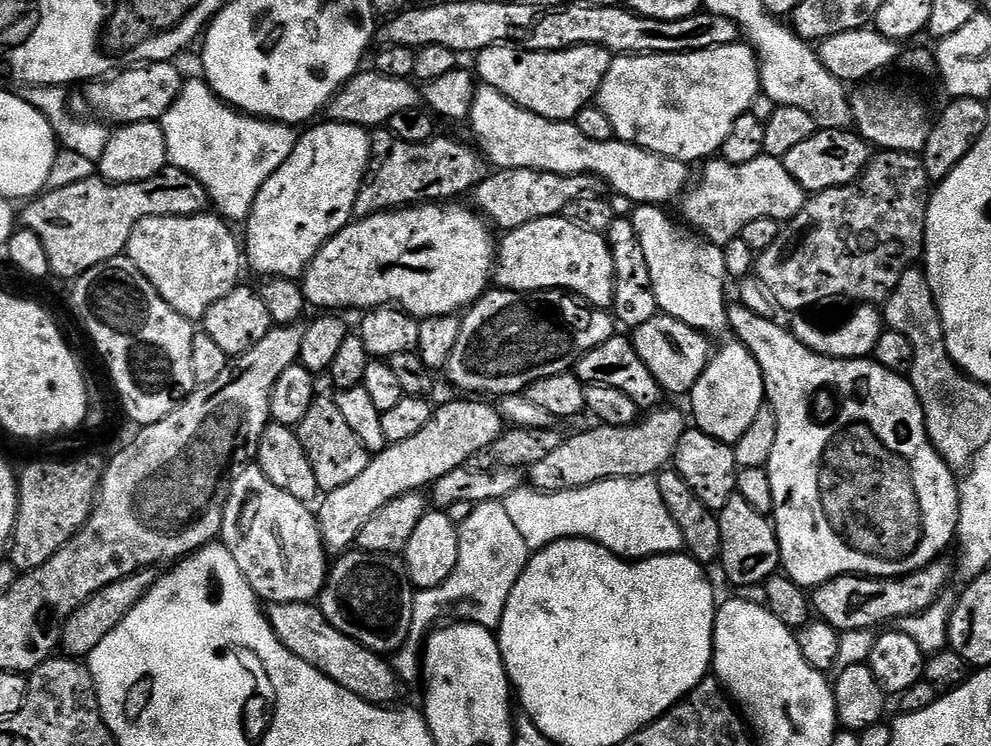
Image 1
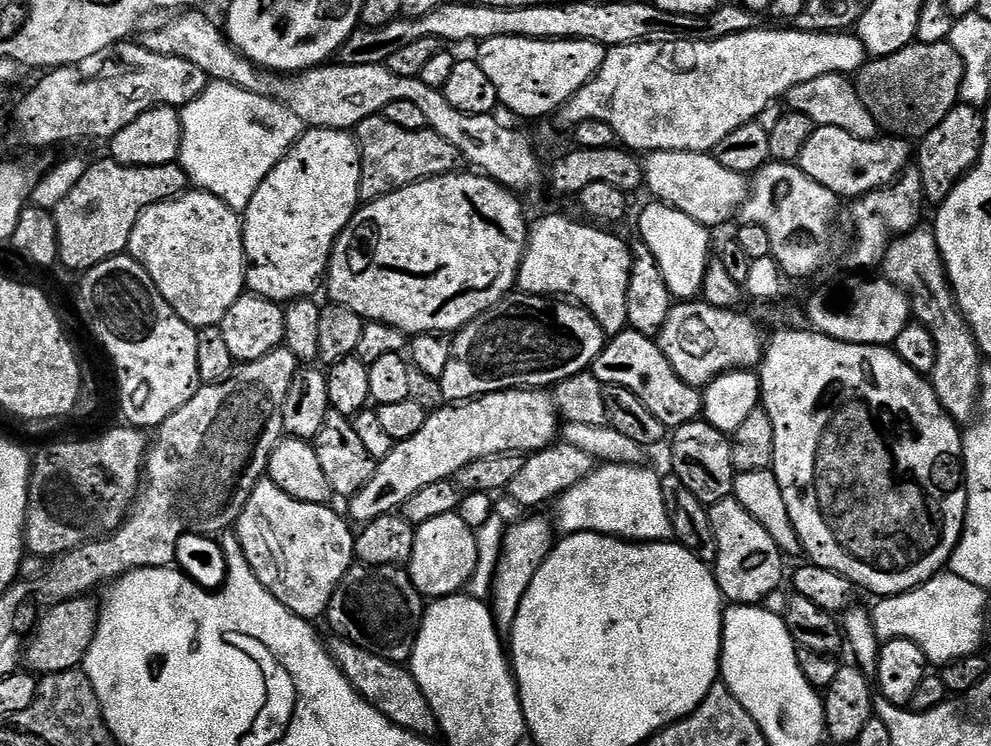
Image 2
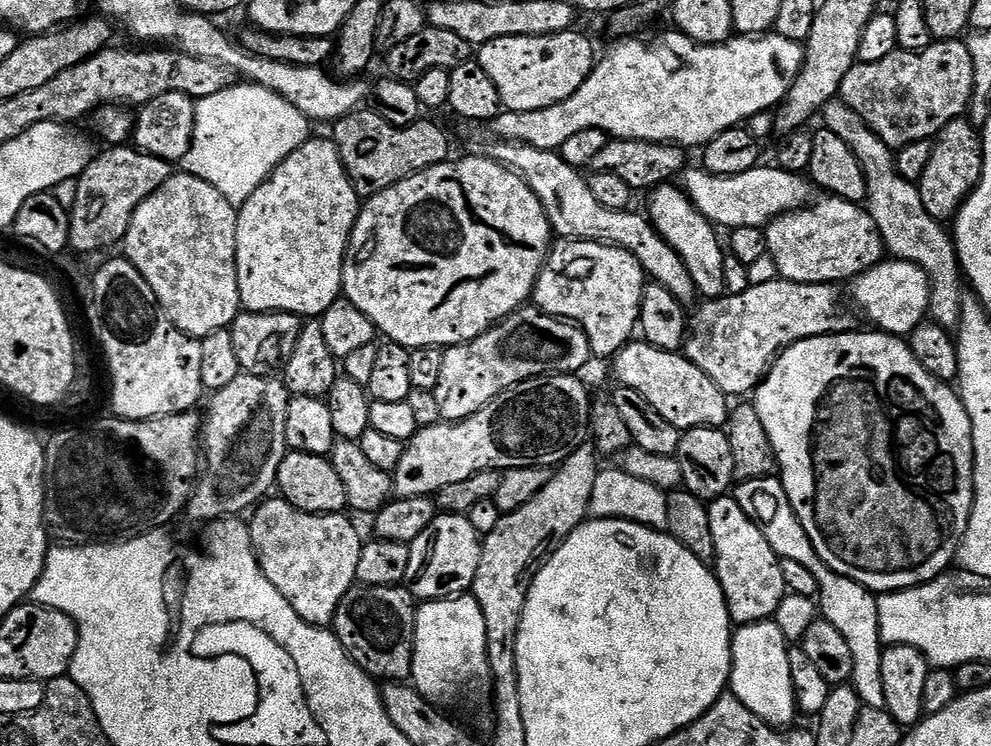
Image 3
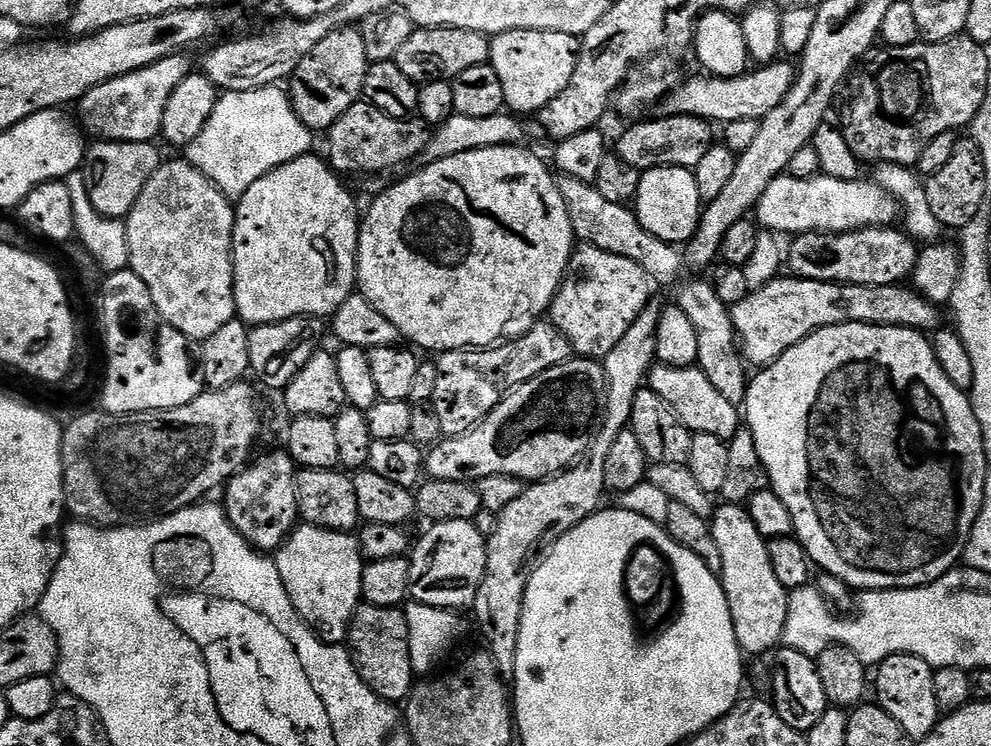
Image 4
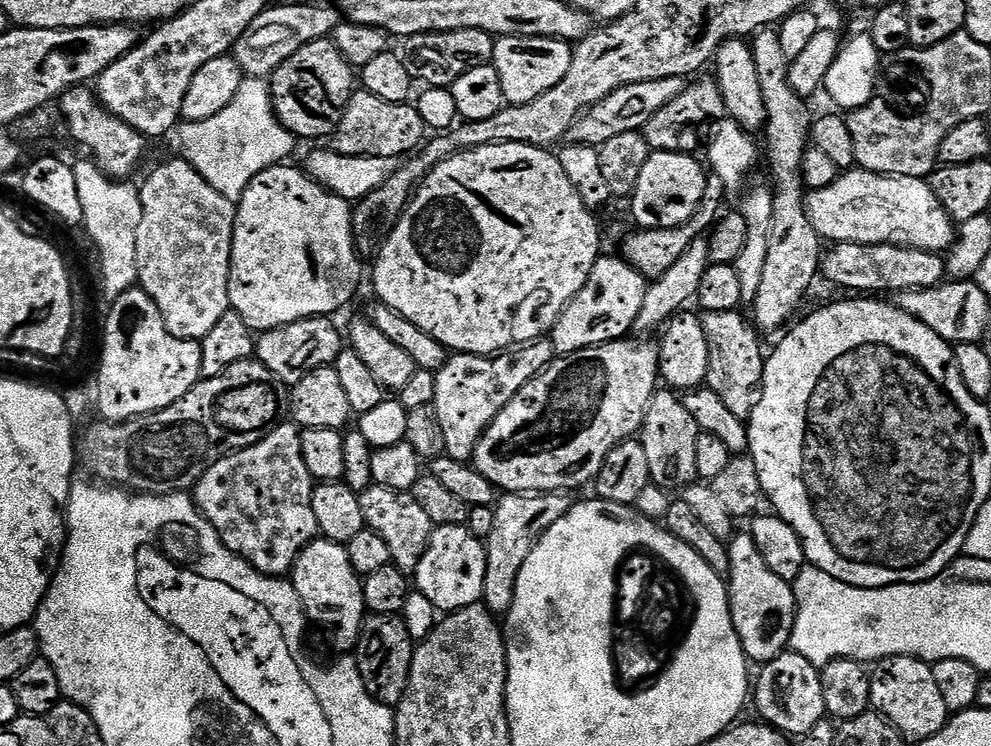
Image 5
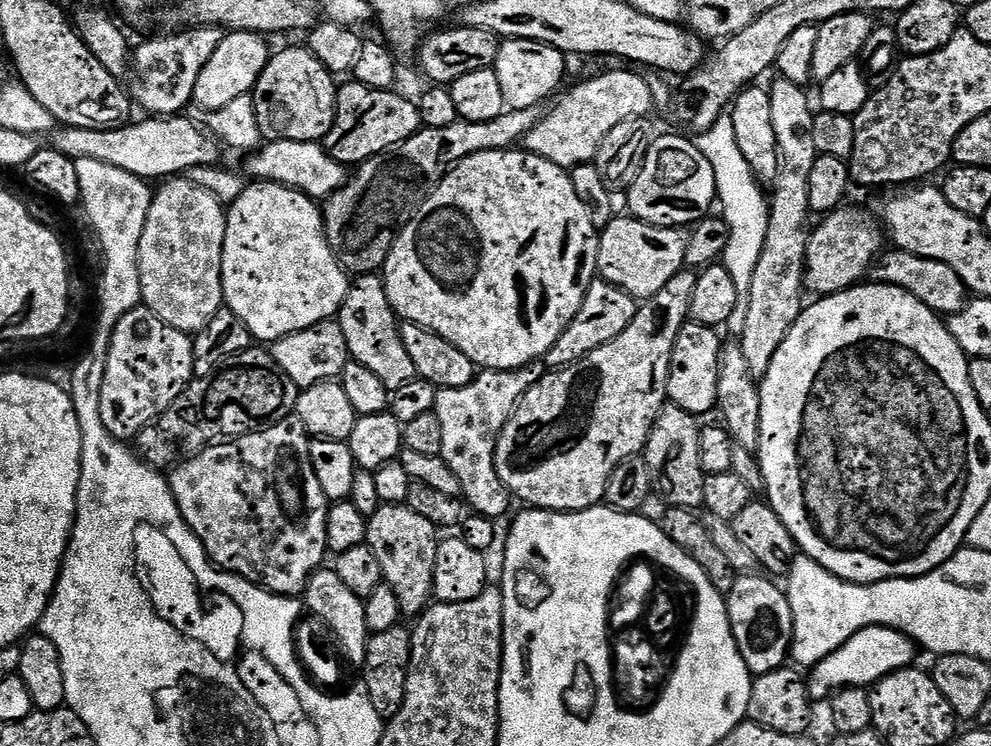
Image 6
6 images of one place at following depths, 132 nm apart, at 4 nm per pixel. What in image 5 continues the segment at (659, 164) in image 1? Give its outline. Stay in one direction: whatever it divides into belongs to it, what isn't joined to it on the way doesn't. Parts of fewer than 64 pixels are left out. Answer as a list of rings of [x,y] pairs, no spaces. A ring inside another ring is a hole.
[[[848,170],[837,180],[806,196],[808,217],[821,241],[832,244],[897,244],[937,254],[947,253],[958,232],[934,194],[931,183],[909,176],[877,176]]]

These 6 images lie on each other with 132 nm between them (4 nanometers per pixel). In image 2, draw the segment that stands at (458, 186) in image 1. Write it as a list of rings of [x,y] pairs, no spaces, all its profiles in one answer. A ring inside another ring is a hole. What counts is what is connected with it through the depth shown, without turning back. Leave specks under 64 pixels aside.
[[[384,115],[371,116],[357,124],[354,129],[356,144],[360,147],[360,198],[367,202],[377,200],[394,190],[404,188],[419,180],[429,180],[432,176],[447,176],[448,173],[457,171],[462,161],[458,150],[446,142],[438,134],[434,134],[429,127],[422,130],[402,130],[402,126],[394,126]]]

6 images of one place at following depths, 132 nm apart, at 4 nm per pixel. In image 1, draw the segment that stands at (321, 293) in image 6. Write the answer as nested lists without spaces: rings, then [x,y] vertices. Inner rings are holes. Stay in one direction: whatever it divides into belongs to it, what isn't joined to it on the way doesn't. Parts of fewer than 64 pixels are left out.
[[[317,123],[312,126],[317,128],[309,127],[304,130],[309,132],[299,133],[290,158],[286,158],[270,178],[266,178],[262,190],[258,190],[258,198],[254,198],[254,206],[246,221],[248,233],[242,236],[242,244],[246,249],[247,267],[249,264],[254,271],[261,272],[261,277],[303,277],[321,246],[332,236],[337,236],[353,219],[354,202],[360,193],[368,160],[372,157],[370,132],[358,124],[327,123]]]

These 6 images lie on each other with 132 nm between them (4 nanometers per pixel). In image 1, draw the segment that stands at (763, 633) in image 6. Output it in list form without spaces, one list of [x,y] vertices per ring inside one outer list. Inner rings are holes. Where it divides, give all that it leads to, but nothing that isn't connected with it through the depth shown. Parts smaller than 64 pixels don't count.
[[[739,494],[730,498],[726,506],[718,513],[722,530],[722,550],[719,563],[724,564],[728,580],[735,586],[745,588],[751,584],[763,584],[777,575],[780,563],[780,547],[776,541],[776,529],[773,521],[765,513],[754,510]]]

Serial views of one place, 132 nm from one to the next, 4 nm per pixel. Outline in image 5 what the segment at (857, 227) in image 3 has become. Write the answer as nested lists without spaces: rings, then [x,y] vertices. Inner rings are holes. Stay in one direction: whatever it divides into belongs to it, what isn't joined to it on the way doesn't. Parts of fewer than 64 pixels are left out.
[[[832,244],[822,256],[822,276],[840,288],[849,288],[852,294],[899,294],[910,290],[934,288],[946,276],[946,260],[943,255],[917,248],[903,248],[897,244]]]

